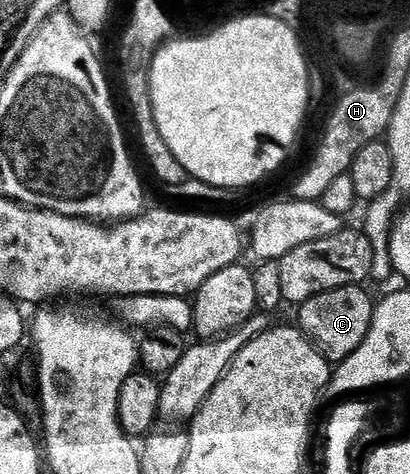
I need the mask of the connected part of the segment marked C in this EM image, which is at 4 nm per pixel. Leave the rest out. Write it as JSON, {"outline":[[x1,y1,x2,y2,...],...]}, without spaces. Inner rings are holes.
{"outline":[[363,285,343,286,334,288,330,292,322,292,310,296,310,300,299,303,300,322,298,328,312,341,316,350,329,363,339,364,357,350,366,340,372,327,372,317,376,311,374,298,364,291]]}

